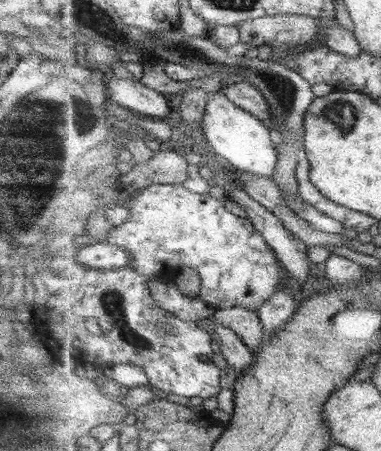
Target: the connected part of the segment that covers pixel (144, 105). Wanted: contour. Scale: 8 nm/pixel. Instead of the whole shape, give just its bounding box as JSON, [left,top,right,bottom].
[106,74,171,119]

